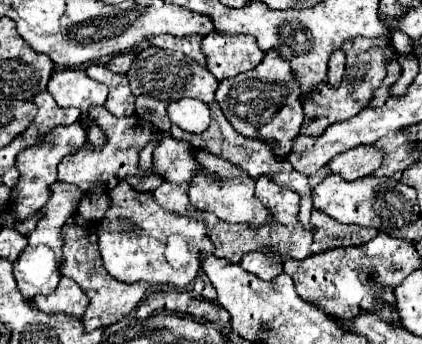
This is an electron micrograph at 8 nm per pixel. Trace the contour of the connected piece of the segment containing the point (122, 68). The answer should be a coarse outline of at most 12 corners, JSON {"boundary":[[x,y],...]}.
{"boundary":[[135,52],[119,54],[107,62],[113,72],[125,74]]}

